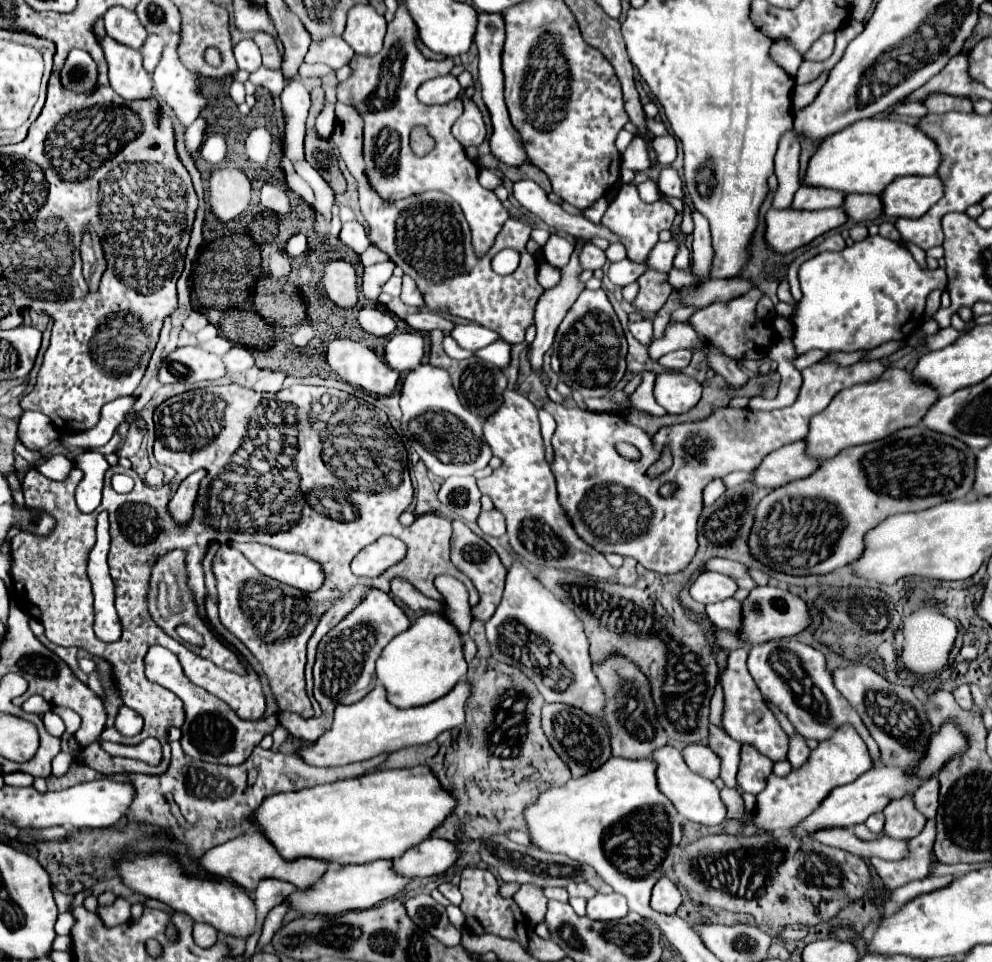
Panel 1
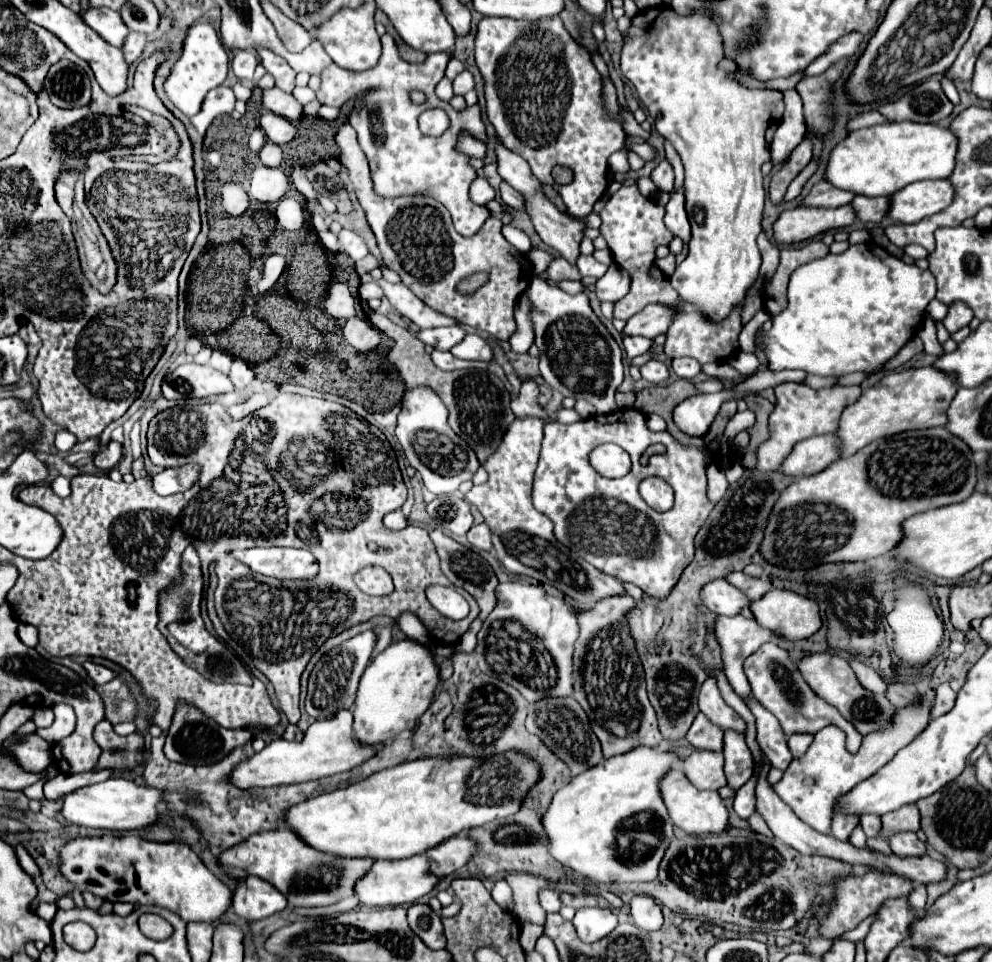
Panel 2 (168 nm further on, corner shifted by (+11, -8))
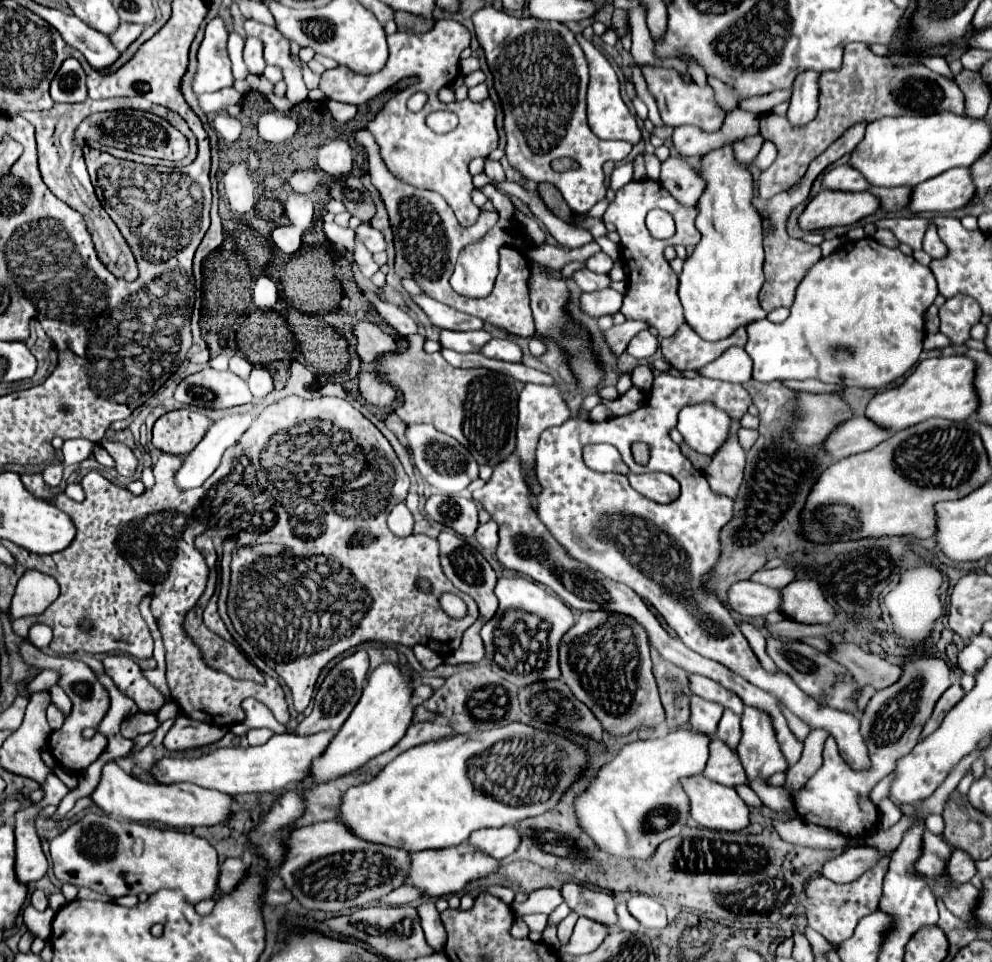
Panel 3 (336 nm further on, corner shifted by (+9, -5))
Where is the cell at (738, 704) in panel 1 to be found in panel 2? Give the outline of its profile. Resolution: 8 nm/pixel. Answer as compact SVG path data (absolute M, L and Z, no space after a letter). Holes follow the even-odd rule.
M707 678L699 692L699 710L717 726L723 730L733 728L737 732L745 732L743 718L723 700L715 678Z

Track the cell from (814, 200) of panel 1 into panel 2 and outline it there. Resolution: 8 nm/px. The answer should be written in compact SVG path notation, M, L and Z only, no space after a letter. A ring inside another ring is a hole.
M821 180L819 184L815 184L809 192L809 196L805 198L805 206L815 206L815 208L837 208L837 206L845 206L851 204L853 200L853 192L849 190L839 190L835 186L831 186L827 180Z

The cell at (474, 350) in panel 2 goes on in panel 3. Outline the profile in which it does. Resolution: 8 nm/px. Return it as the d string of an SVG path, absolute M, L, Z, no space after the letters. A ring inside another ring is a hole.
M491 339L491 341L485 343L481 353L485 357L499 359L499 361L511 361L511 363L519 363L521 361L521 349L511 339Z

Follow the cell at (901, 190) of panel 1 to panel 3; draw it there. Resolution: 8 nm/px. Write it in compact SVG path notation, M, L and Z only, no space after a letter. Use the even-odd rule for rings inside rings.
M949 169L947 173L919 183L911 193L907 209L911 213L949 213L967 205L973 193L975 185L971 181L969 169Z

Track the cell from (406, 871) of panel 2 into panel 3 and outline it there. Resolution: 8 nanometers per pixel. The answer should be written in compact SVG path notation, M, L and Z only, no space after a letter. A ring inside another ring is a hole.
M465 843L459 847L447 847L447 849L429 849L429 851L417 851L409 855L409 873L407 873L407 885L419 889L423 897L443 897L449 893L457 893L465 887L465 883L485 877L493 871L497 871L499 861L493 857L483 855L481 851L467 847Z

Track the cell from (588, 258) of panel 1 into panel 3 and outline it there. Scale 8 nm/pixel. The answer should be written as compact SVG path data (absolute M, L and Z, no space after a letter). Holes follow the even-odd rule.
M601 251L601 253L593 255L593 257L589 257L589 259L585 261L585 267L587 267L589 271L595 271L595 273L607 273L607 271L613 267L613 261L611 261L609 255L605 255L605 253Z

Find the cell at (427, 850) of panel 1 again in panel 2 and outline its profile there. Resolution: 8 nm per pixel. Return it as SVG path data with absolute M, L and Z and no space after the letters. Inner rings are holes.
M453 836L449 842L443 842L439 848L427 852L433 858L433 872L449 876L461 866L465 866L477 854L477 840L467 836Z

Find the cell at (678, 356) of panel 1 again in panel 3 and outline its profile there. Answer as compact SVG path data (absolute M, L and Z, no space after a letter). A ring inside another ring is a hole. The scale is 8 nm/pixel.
M639 365L633 369L633 383L645 393L653 385L653 369L647 365Z

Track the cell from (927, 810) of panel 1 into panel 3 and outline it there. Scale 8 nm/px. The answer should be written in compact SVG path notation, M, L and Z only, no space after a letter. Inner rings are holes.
M869 845L849 847L839 857L827 861L821 869L821 875L825 875L835 883L849 883L883 857L887 857L883 851L875 851L875 847L869 847Z

